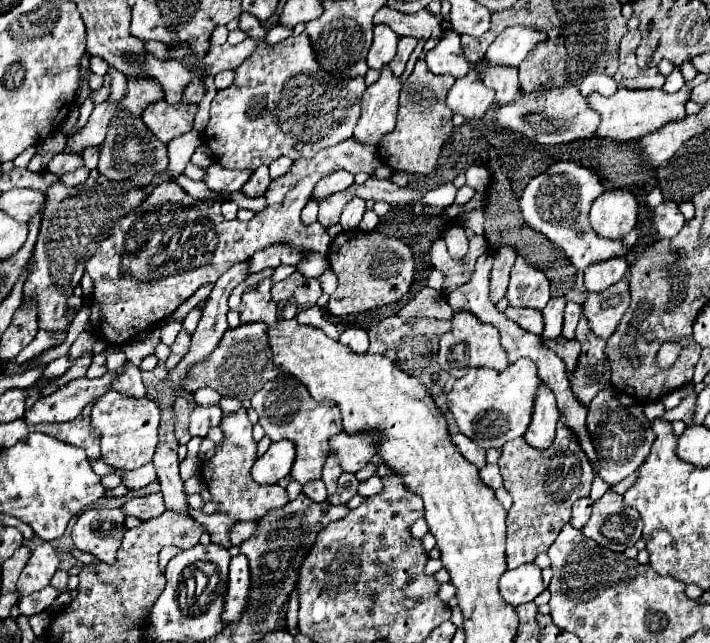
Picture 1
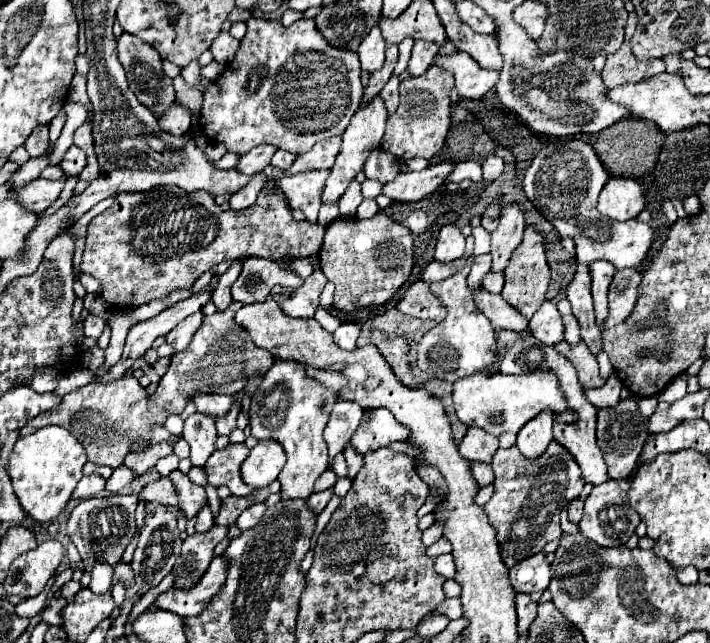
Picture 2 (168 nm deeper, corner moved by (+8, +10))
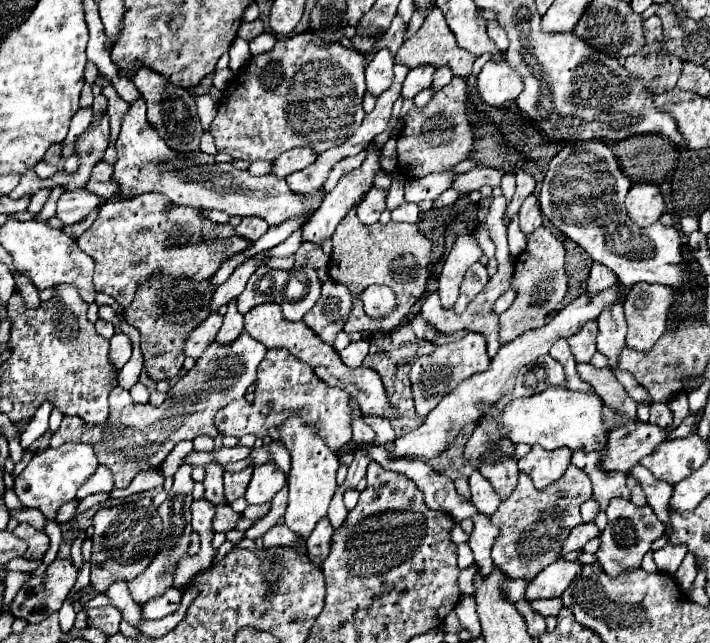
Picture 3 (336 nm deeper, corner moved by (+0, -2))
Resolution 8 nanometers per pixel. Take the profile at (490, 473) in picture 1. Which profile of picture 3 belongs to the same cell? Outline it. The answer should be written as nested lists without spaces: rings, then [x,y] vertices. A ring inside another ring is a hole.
[[[474,470],[470,476],[470,492],[472,492],[472,504],[486,516],[492,516],[500,504],[498,494],[494,492],[492,484],[478,472]]]

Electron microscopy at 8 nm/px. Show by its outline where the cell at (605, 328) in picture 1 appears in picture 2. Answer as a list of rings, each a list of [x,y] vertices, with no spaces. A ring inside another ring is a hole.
[[[624,268],[614,274],[608,288],[608,320],[604,322],[604,328],[612,328],[626,320],[638,298],[638,284],[640,272],[636,268]]]

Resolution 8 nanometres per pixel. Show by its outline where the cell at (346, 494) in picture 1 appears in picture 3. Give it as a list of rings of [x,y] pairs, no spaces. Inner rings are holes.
[[[324,518],[324,520],[320,520],[320,524],[314,528],[314,532],[310,534],[310,538],[306,540],[306,544],[308,544],[308,558],[312,560],[312,564],[322,566],[324,560],[328,558],[332,532],[334,532],[334,528],[330,526],[328,518]]]

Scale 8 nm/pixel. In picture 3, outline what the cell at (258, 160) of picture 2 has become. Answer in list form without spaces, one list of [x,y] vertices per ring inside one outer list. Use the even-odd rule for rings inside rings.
[[[292,148],[292,150],[284,152],[282,156],[278,156],[274,160],[274,166],[276,168],[272,170],[272,174],[274,176],[280,176],[280,178],[286,178],[288,174],[310,166],[316,158],[318,158],[318,154],[312,152],[310,148]]]

